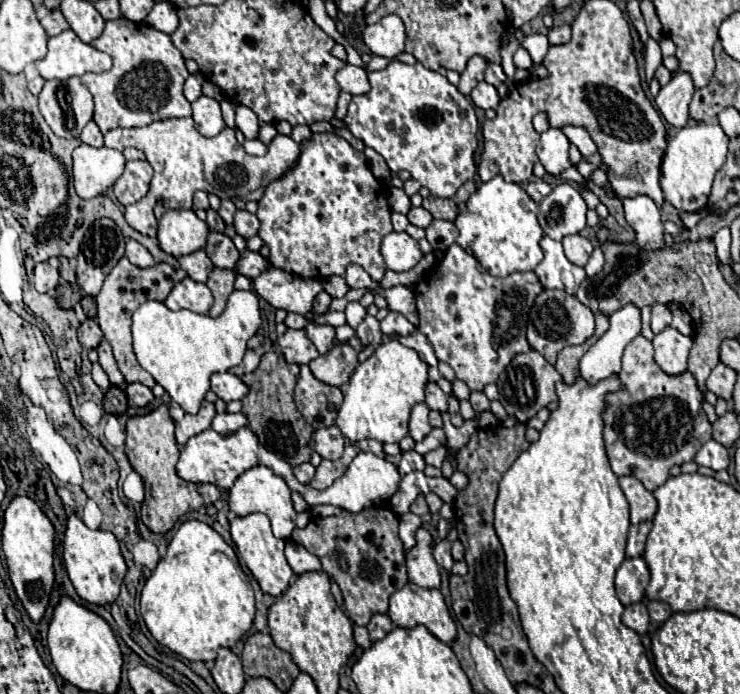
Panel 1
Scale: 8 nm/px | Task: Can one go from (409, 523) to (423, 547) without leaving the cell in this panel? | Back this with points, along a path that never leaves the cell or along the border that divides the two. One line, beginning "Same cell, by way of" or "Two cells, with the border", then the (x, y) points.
Two cells, with the border (405, 551), (410, 550), (410, 548), (413, 548), (416, 545), (416, 532), (425, 525)

